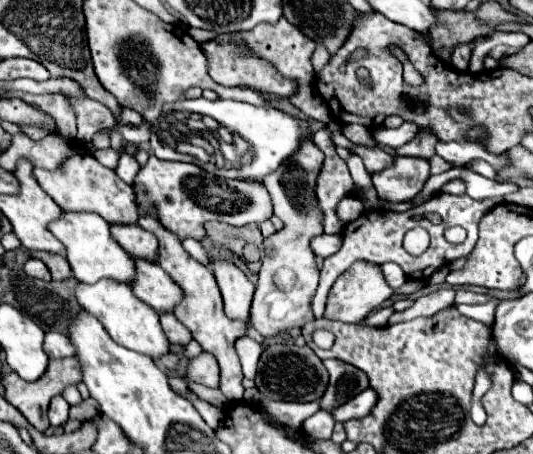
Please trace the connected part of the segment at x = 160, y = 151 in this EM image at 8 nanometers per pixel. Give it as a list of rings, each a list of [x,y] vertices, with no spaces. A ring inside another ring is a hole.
[[[152,132],[152,138],[150,138],[150,146],[154,150],[154,156],[162,158],[162,160],[178,160],[178,162],[194,162],[198,166],[202,166],[194,156],[188,156],[188,154],[180,154],[176,148],[160,142],[160,138],[156,136],[156,132]]]

